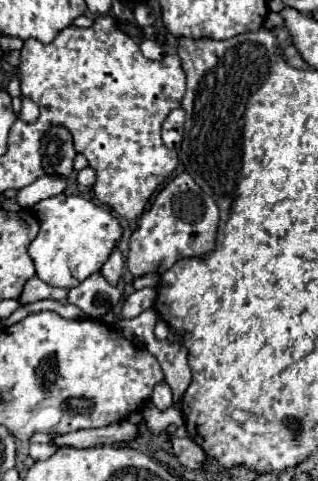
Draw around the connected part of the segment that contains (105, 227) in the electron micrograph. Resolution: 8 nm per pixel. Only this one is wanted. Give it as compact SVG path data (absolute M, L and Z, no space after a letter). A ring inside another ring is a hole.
M79 195L49 197L39 201L33 211L41 223L41 229L35 241L29 245L29 255L35 263L37 277L53 287L73 289L81 285L89 275L103 267L123 235L121 223L111 215L109 209L99 207Z

